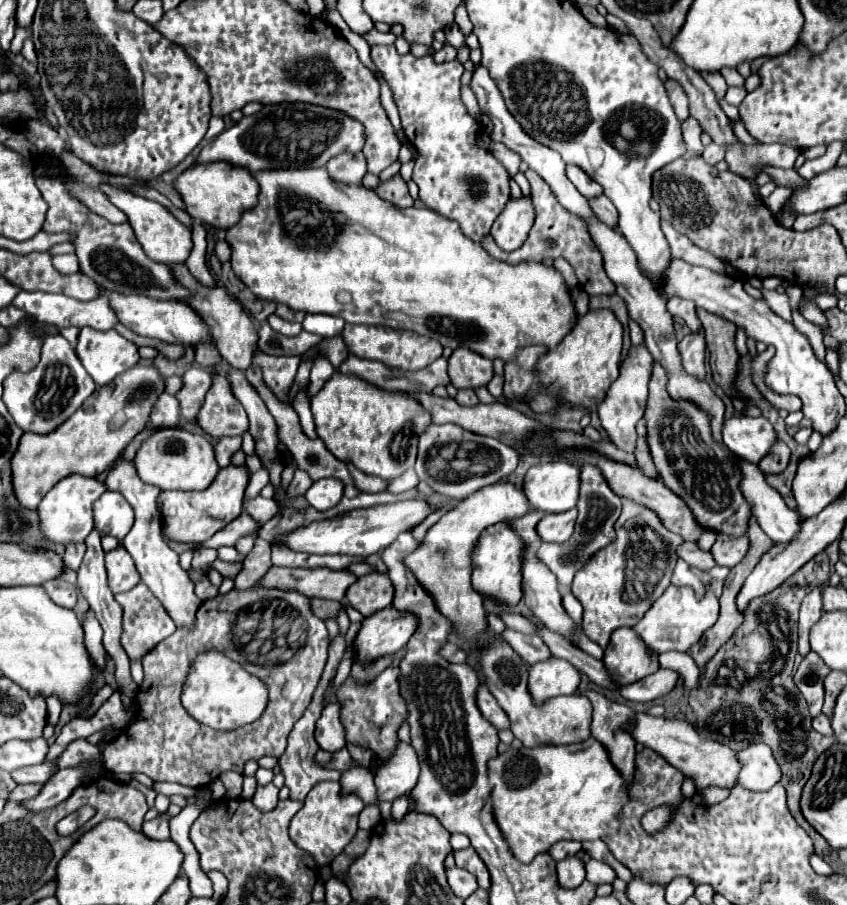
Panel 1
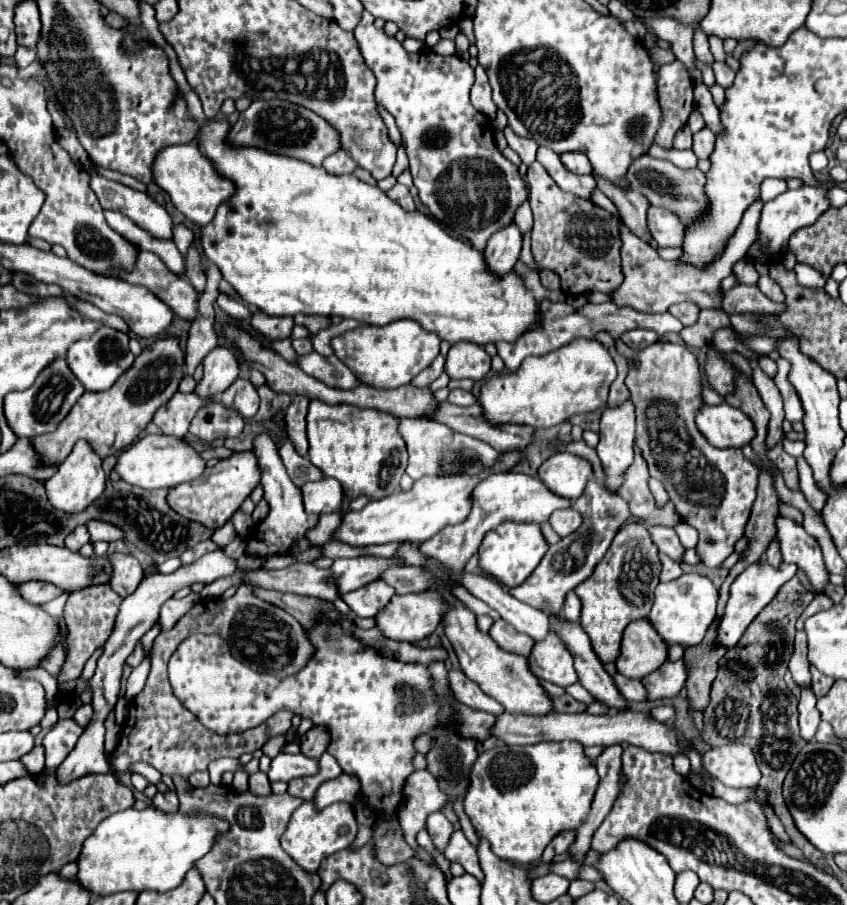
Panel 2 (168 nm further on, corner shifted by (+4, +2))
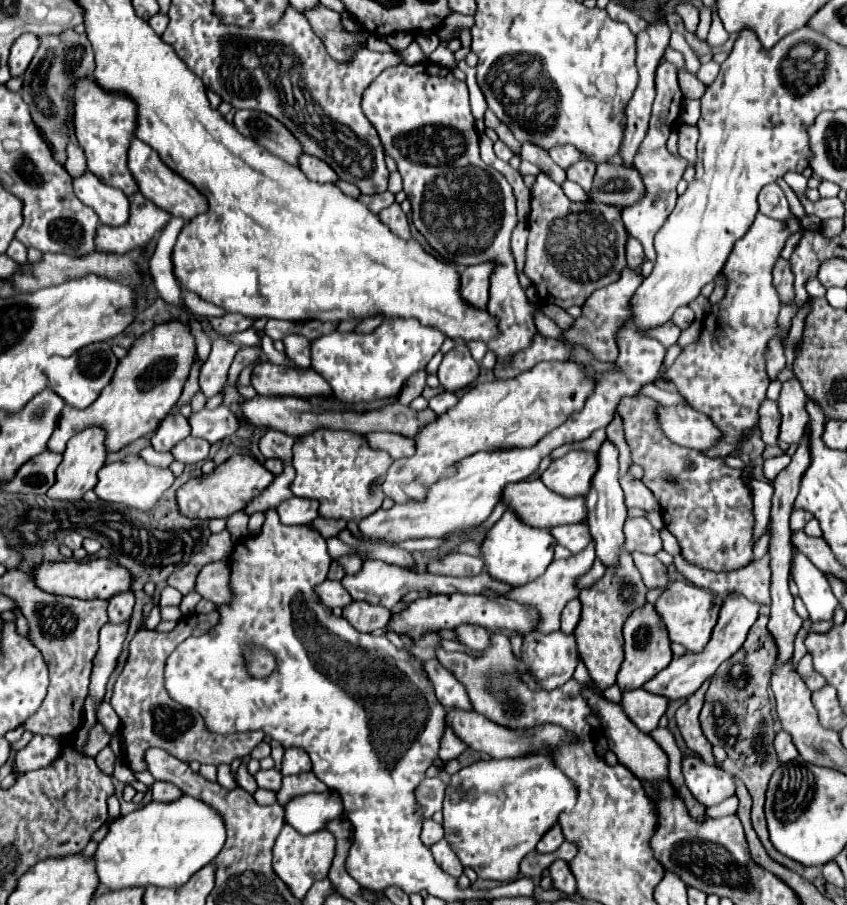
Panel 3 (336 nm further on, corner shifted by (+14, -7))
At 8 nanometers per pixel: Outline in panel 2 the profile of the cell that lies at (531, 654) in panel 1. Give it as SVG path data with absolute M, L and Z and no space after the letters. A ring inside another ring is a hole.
M498 619L494 621L494 625L490 627L490 637L504 649L504 651L510 651L510 653L518 653L518 655L524 655L528 657L530 655L530 649L534 645L534 641L524 635L524 633L518 633L516 629L512 629L512 625L508 625L506 621Z

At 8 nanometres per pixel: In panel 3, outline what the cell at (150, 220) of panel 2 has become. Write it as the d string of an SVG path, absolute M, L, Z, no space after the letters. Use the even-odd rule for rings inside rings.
M86 172L80 178L74 178L74 192L84 202L90 206L98 218L100 224L106 226L122 226L128 222L128 198L124 196L122 190L110 188L104 182L100 182L94 174Z

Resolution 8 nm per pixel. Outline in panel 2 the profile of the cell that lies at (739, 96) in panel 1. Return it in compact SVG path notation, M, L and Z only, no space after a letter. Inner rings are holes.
M714 61L712 69L714 69L716 83L719 83L724 89L728 88L728 85L732 85L734 71L726 63Z

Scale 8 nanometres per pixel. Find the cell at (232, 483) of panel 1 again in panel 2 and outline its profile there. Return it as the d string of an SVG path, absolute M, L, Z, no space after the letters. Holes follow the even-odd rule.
M242 451L242 453L234 453L226 459L220 459L214 467L206 467L204 473L196 479L196 481L188 481L188 483L180 483L178 487L170 489L168 493L168 505L192 519L198 521L206 527L220 527L224 525L242 505L242 501L258 487L260 483L260 469L258 469L258 457L254 457L254 451Z

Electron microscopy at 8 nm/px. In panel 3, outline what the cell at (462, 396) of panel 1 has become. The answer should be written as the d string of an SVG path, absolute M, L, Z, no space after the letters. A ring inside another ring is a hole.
M442 392L442 394L438 394L438 396L434 396L434 398L430 400L430 408L432 408L436 414L444 414L446 410L454 408L456 402L458 402L458 396L456 396L456 394L452 394L452 392Z

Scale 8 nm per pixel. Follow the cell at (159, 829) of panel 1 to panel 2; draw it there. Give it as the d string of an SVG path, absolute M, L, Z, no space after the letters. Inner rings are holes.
M166 791L166 793L156 793L154 795L154 799L152 799L152 805L156 805L158 809L162 809L162 811L168 811L168 813L172 813L172 811L176 811L178 809L178 795L176 795L176 791Z

